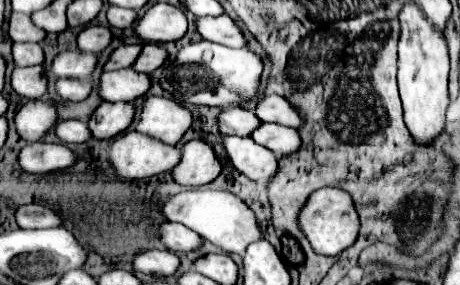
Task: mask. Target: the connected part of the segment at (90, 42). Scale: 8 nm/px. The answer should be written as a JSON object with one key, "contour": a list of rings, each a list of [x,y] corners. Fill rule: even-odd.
{"contour":[[[86,26],[80,34],[78,34],[78,48],[82,52],[102,52],[108,48],[108,44],[112,42],[112,32],[106,26]]]}

